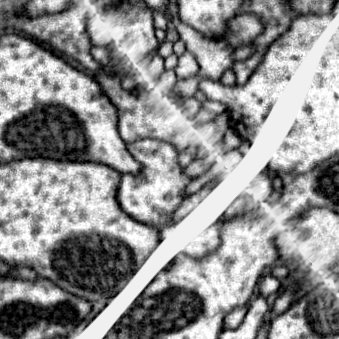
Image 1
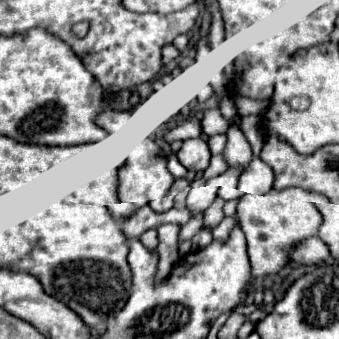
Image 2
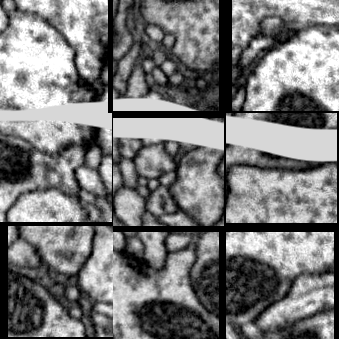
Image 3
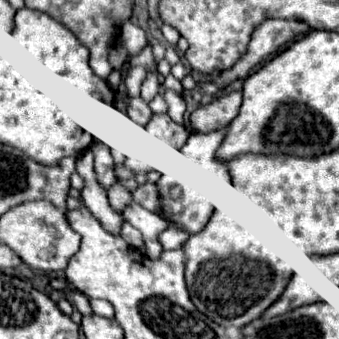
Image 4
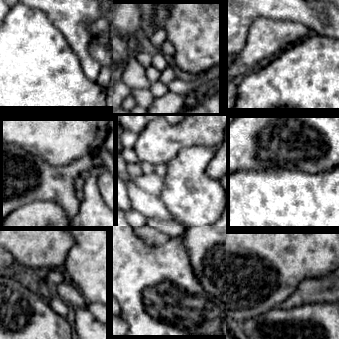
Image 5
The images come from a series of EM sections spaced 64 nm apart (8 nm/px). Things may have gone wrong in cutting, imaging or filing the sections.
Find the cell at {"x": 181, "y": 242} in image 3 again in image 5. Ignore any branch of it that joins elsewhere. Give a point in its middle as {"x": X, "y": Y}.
{"x": 171, "y": 226}

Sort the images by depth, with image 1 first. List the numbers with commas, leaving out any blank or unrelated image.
1, 5, 4, 3, 2

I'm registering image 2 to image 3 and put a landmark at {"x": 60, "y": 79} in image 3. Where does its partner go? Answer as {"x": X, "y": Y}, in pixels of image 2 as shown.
{"x": 288, "y": 98}

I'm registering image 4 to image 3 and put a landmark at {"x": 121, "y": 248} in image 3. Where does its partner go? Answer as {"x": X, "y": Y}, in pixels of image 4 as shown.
{"x": 123, "y": 243}

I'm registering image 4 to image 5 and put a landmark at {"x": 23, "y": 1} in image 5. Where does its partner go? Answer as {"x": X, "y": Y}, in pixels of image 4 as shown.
{"x": 30, "y": 1}

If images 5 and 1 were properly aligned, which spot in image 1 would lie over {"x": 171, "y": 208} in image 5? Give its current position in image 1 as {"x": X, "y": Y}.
{"x": 164, "y": 196}

